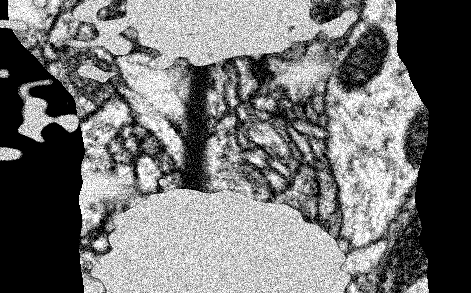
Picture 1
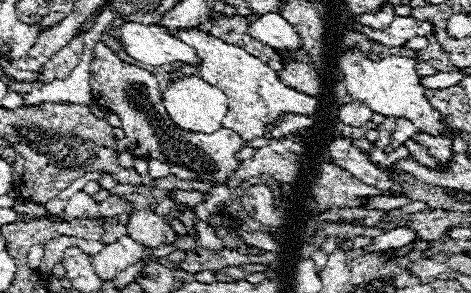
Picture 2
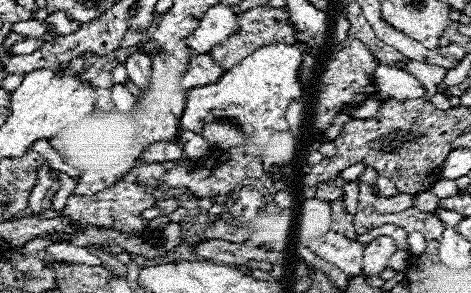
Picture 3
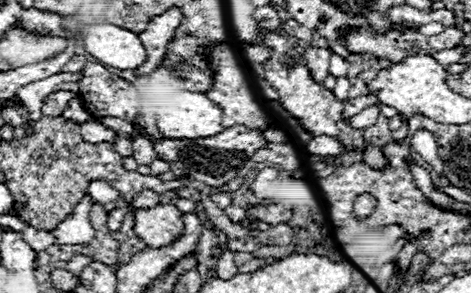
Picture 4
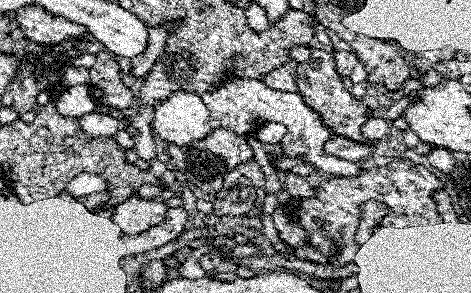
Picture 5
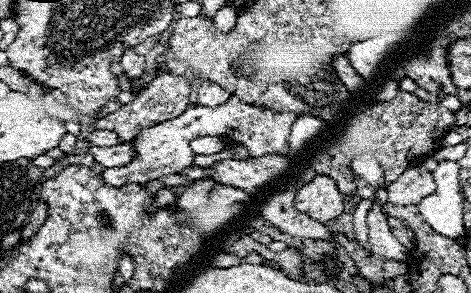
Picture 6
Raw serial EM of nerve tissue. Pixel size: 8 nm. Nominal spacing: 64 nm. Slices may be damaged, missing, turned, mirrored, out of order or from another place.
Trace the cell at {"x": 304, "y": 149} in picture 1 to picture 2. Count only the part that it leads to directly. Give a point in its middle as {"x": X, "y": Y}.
{"x": 266, "y": 242}

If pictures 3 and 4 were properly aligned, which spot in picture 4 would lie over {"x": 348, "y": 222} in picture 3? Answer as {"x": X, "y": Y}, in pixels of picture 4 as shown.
{"x": 122, "y": 241}

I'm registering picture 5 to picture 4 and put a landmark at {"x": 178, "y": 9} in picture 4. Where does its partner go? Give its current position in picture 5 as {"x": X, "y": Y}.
{"x": 187, "y": 10}

